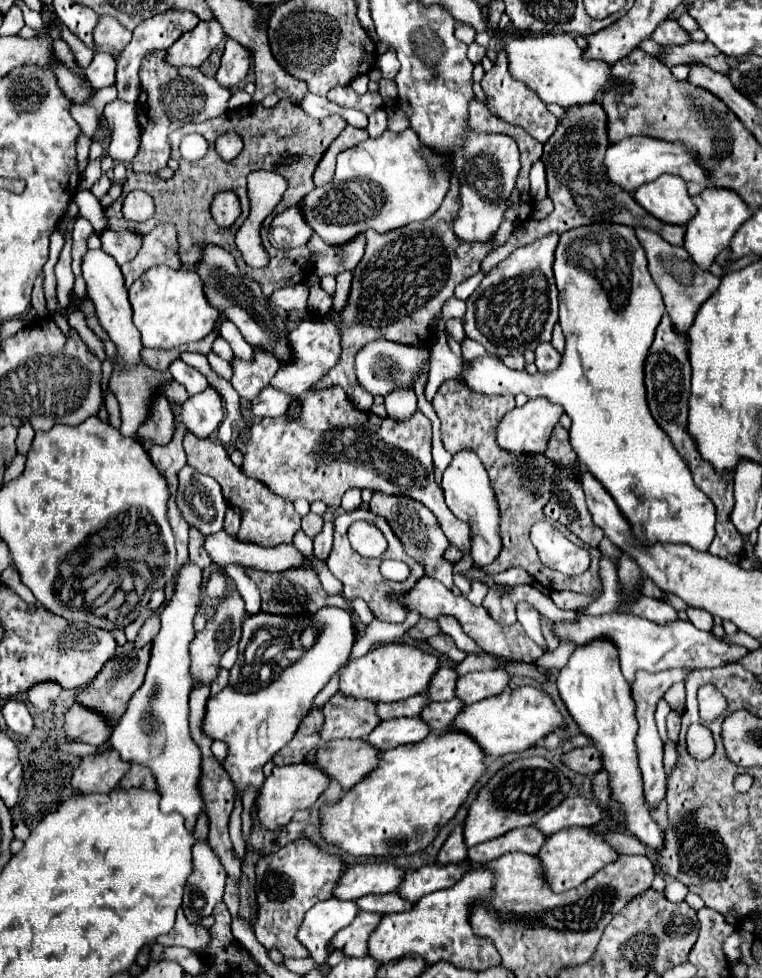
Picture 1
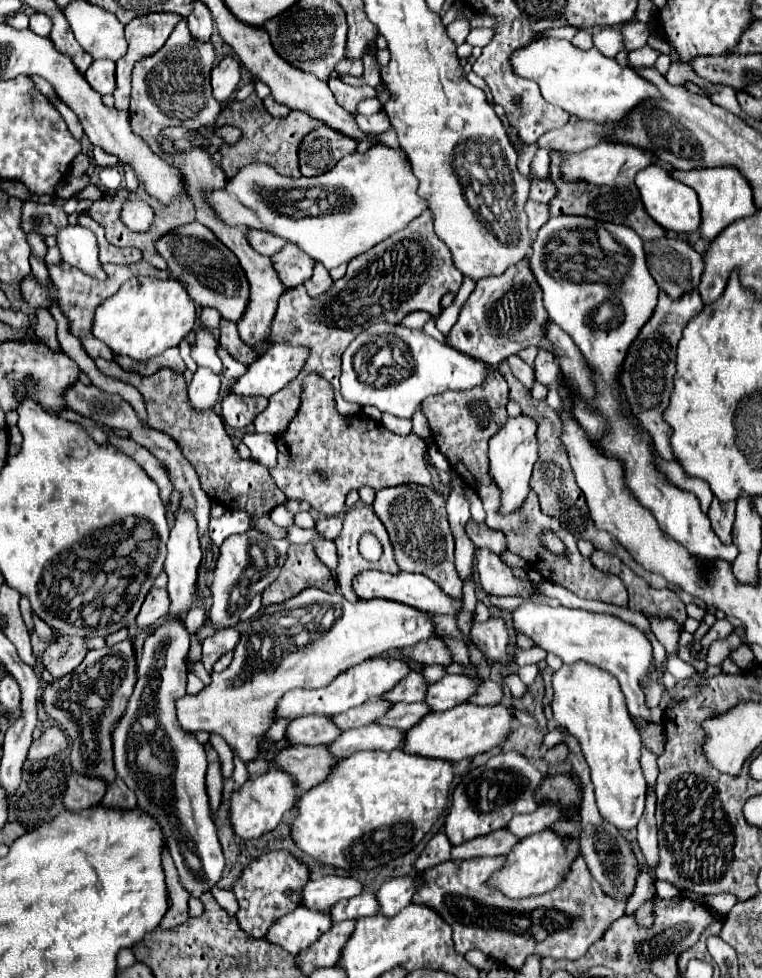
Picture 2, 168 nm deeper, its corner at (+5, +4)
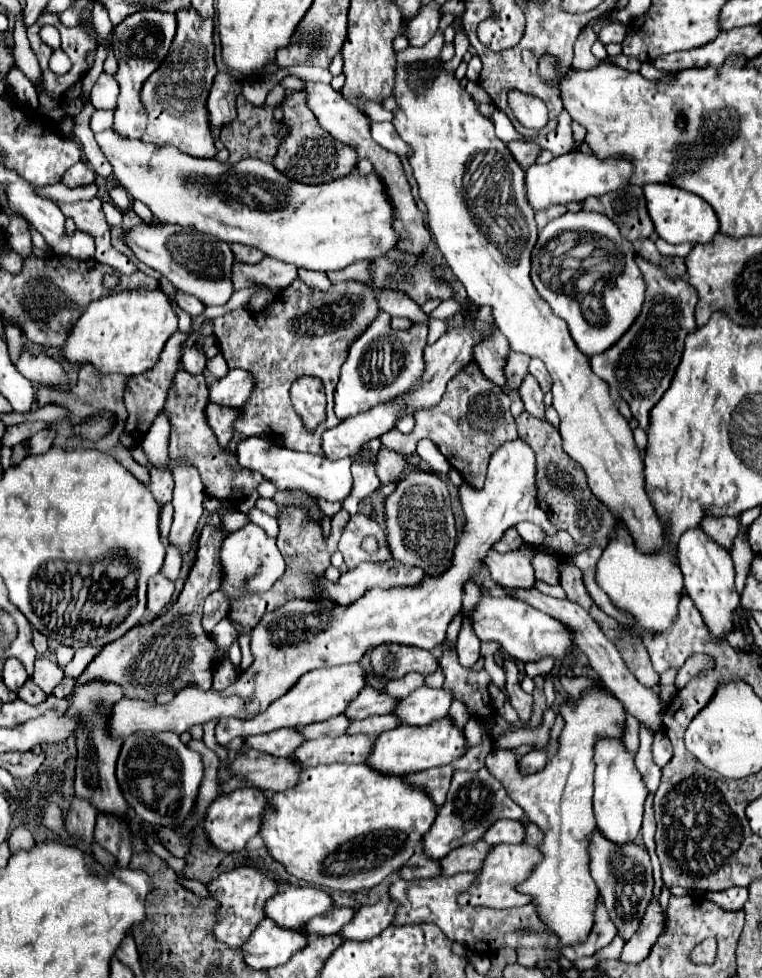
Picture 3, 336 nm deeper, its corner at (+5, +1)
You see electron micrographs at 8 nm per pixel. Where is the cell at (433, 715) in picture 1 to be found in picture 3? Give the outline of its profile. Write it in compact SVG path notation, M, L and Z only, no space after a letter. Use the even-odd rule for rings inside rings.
M386 713L386 715L374 715L370 719L354 721L350 725L348 733L366 733L366 735L378 737L378 735L382 735L382 731L390 731L390 729L394 729L398 725L402 725L402 723L398 723L398 715Z

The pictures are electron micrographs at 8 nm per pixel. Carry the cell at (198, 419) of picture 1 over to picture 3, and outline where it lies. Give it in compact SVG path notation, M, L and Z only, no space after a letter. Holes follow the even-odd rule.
M190 347L190 349L184 353L182 359L184 359L186 371L190 371L192 375L204 373L204 369L206 369L206 359L204 359L204 355L202 355L200 351L196 351L194 347Z

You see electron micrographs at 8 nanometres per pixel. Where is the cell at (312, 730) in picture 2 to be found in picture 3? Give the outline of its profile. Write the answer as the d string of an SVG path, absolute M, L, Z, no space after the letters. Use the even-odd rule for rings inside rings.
M278 729L270 731L270 735L246 737L246 745L276 757L292 757L292 753L304 743L304 735L300 729Z

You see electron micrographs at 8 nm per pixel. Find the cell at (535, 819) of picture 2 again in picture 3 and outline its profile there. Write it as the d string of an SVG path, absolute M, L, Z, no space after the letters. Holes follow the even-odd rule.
M502 819L494 823L486 835L484 841L490 845L500 845L500 843L522 843L526 837L526 821L512 821L512 819Z

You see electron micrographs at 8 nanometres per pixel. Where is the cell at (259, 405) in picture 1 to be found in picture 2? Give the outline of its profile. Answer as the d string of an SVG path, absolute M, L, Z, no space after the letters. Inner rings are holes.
M226 394L220 400L222 416L224 416L226 424L232 426L232 428L248 426L254 420L254 416L258 416L258 412L262 412L262 408L266 408L266 404L268 404L268 400L262 398L262 396L242 398L242 396Z

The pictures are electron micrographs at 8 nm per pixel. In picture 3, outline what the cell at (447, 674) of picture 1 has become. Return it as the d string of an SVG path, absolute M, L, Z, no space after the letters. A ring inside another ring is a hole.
M366 687L356 701L352 701L346 709L346 715L350 719L366 719L370 715L382 715L382 713L390 713L394 711L394 707L398 707L398 699L388 695L384 689L376 689L376 687Z

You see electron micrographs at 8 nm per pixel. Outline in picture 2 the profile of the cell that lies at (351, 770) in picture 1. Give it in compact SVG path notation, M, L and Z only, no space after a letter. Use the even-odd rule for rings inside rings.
M288 746L276 752L274 762L280 770L290 774L300 790L310 790L314 784L320 784L336 764L326 746Z

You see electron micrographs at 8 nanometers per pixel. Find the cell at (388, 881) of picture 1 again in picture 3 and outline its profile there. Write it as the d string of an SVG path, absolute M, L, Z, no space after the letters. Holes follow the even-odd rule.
M288 887L280 889L266 903L266 915L274 919L282 927L302 927L314 915L326 913L334 907L334 899L330 893L318 887Z

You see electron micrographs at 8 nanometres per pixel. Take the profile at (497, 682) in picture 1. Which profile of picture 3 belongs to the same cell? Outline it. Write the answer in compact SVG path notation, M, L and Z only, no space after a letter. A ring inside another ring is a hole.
M420 687L402 699L394 713L406 725L428 725L430 721L442 719L442 715L448 715L452 701L454 701L454 695L450 695L450 691L446 691L444 687L440 689Z

